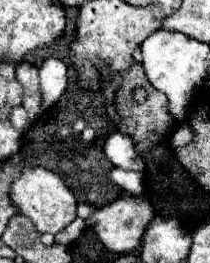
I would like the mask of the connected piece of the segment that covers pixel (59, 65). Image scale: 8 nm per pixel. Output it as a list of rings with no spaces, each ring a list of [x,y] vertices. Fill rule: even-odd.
[[[46,57],[40,67],[40,85],[42,85],[42,109],[52,107],[66,91],[68,71],[64,61],[56,57]]]

